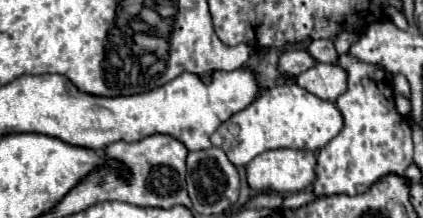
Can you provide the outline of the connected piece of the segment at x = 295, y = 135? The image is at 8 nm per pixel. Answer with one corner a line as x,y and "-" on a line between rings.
297,84
263,90
247,108
225,120
211,136
211,144
223,148
235,166
245,166
255,156
273,148
293,148
319,152
343,128
343,116
333,102
309,94

